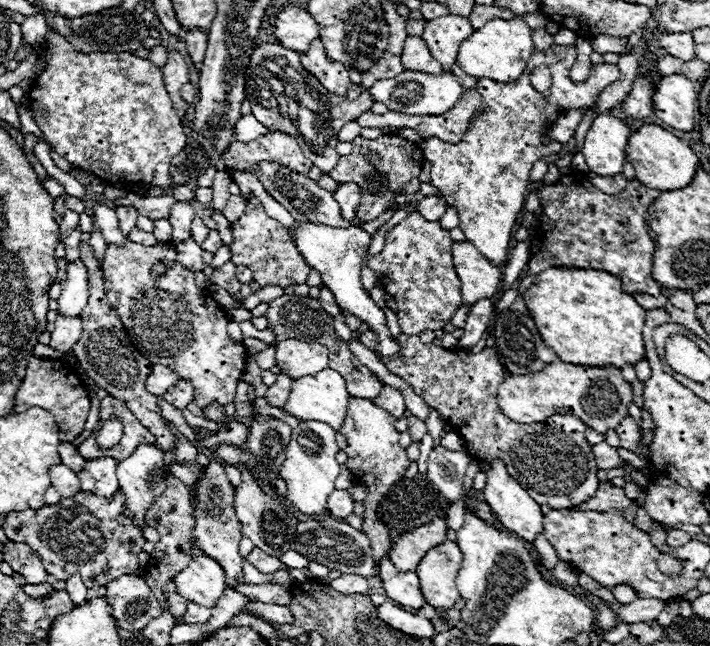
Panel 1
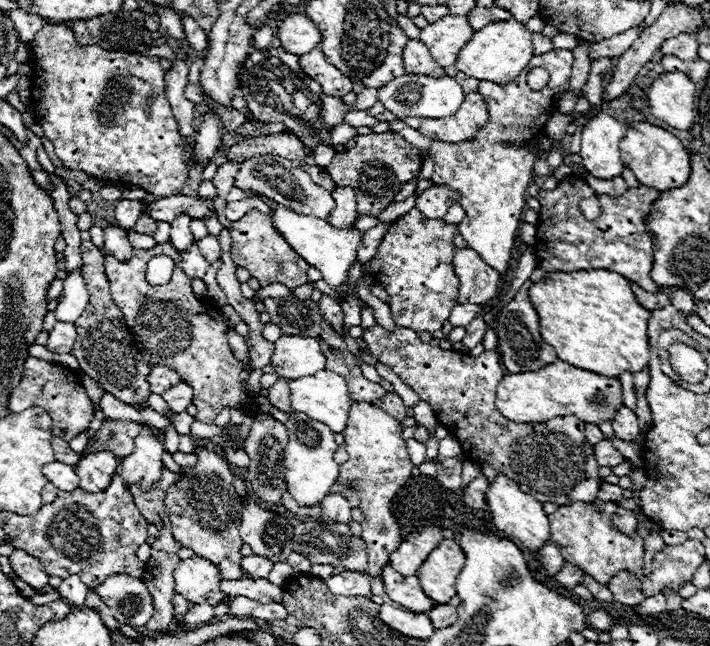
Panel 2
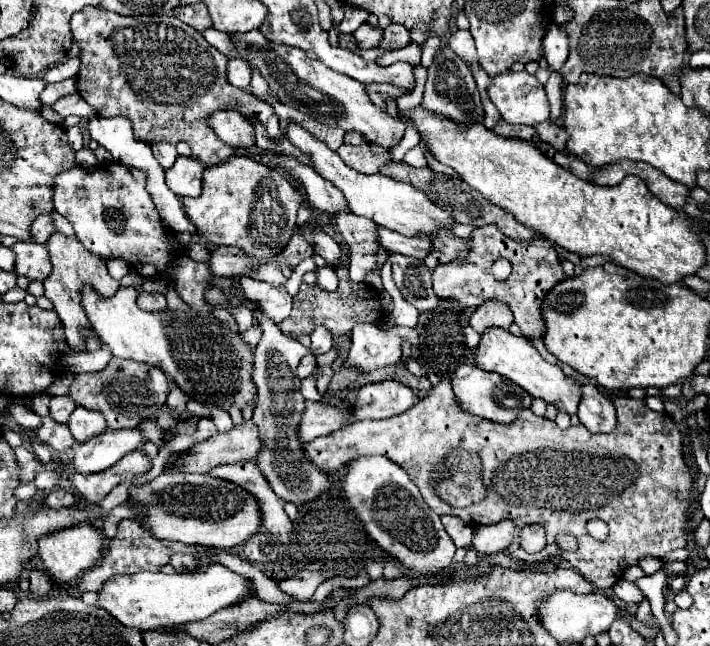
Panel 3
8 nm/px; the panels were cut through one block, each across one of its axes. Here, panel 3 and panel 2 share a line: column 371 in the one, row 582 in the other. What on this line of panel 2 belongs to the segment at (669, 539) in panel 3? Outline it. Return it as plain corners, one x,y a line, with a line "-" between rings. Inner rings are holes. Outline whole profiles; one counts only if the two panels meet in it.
442,540
418,570
420,586
436,604
446,604
456,594
454,582
466,562
464,550
454,540

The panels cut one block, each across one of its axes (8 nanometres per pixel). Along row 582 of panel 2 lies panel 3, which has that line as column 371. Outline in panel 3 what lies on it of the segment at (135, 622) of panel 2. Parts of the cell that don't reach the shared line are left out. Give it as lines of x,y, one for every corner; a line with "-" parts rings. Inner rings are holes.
260,30
248,32
246,42
240,42
236,50
244,60
250,60
252,64
256,64
260,74
266,78
270,90
278,94
282,104
294,106
300,112
310,114
312,118
320,120
322,124
338,126
344,132
354,130
362,134
366,142
384,146
386,150
392,150
404,138
404,132
406,132
404,122
400,118
392,118
380,106
372,104
364,84
344,74
336,74
334,70
328,70
328,66
324,66
320,60
308,58
304,50
268,42
260,34

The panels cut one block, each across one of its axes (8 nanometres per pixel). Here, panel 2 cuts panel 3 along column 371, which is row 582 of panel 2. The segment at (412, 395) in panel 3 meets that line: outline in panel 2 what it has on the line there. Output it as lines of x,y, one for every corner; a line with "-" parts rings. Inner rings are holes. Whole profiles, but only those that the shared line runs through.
388,564
382,570
382,580
386,594
412,612
428,612
436,606
436,602
422,592
418,576
398,576
398,572
394,572
394,568
390,568

